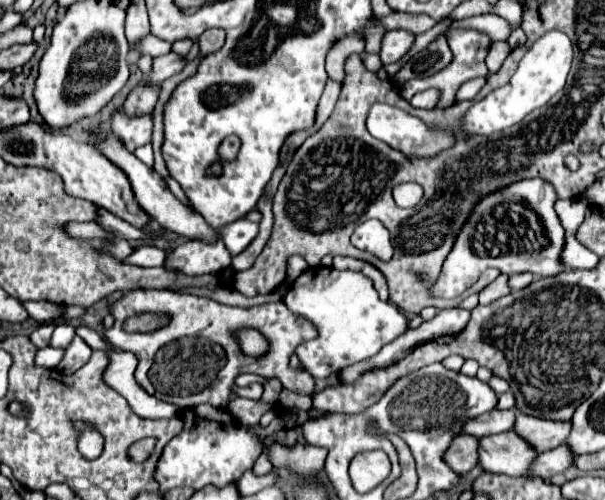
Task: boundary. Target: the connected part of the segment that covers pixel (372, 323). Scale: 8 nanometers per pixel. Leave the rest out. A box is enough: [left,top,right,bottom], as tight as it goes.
[284,267,408,379]

